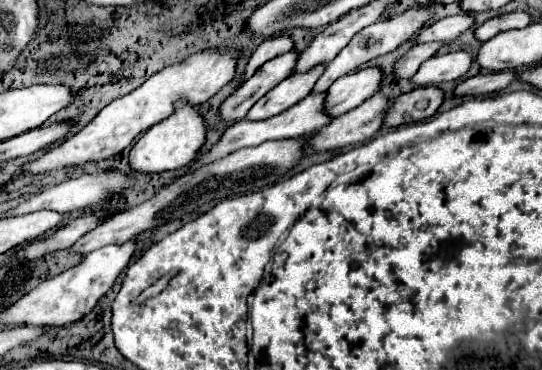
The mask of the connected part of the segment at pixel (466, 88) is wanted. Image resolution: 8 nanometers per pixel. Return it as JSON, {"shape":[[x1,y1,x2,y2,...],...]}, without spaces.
{"shape":[[500,71,500,73,488,73,488,75,474,75,464,79,462,83,456,85,454,95,464,97,464,95,488,95,494,91,500,91,508,87,516,79,516,73,512,71]]}

